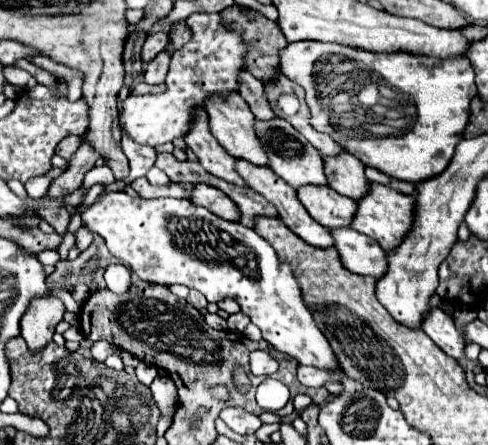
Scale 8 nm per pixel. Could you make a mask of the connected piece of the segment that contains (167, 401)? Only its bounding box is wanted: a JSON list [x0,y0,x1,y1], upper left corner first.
[151,375,177,417]

